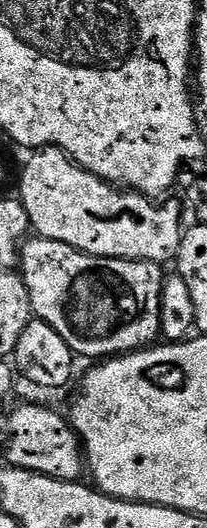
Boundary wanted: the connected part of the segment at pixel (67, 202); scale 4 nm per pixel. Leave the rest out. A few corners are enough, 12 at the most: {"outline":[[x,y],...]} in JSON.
{"outline":[[38,149],[32,232],[96,257],[172,262],[183,224],[148,196]]}

